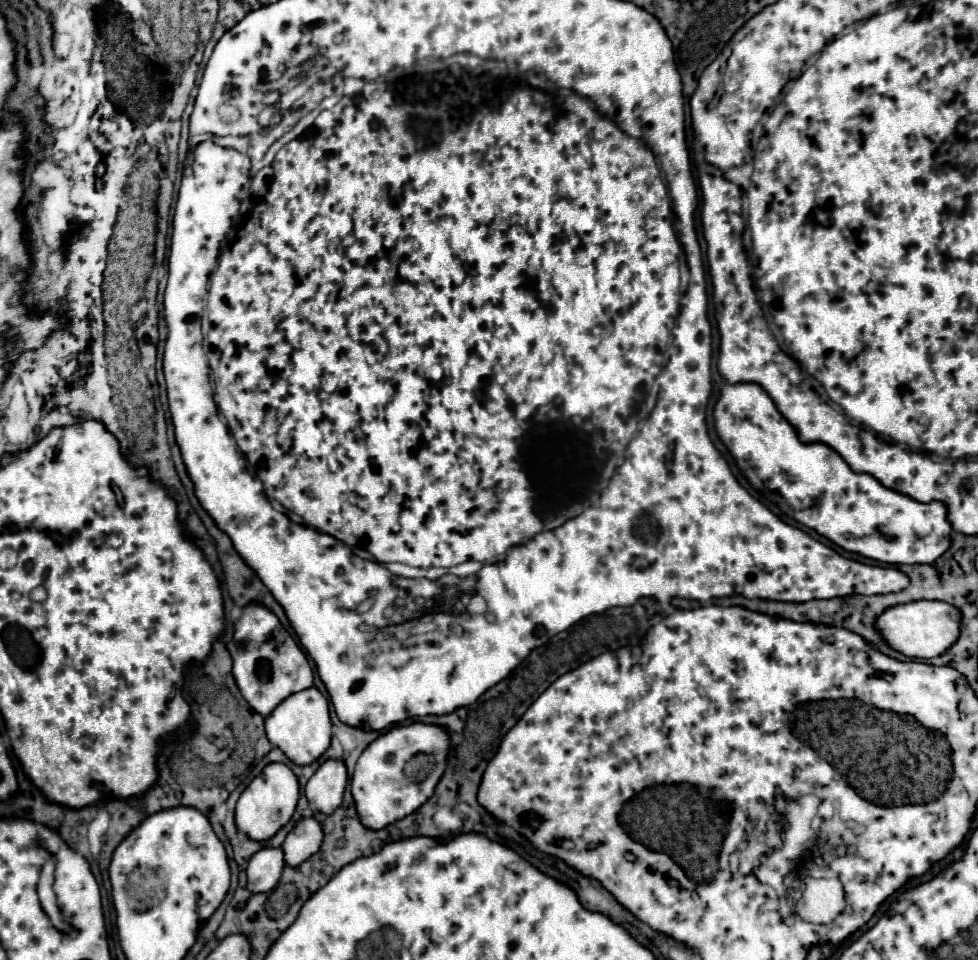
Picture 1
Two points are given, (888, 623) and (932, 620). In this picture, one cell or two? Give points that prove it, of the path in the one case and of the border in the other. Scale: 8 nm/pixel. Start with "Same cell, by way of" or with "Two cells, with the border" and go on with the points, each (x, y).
Same cell, by way of (911, 628)

